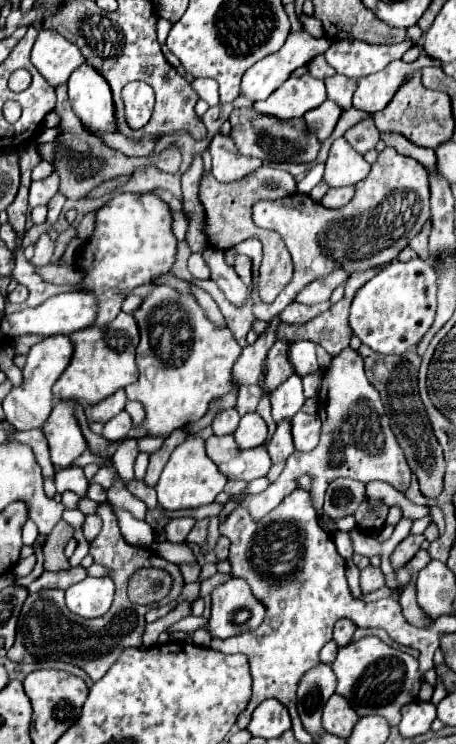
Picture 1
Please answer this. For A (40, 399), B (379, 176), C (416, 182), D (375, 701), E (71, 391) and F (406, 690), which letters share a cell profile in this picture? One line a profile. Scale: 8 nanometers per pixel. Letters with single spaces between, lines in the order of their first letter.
A
B C
D F
E

